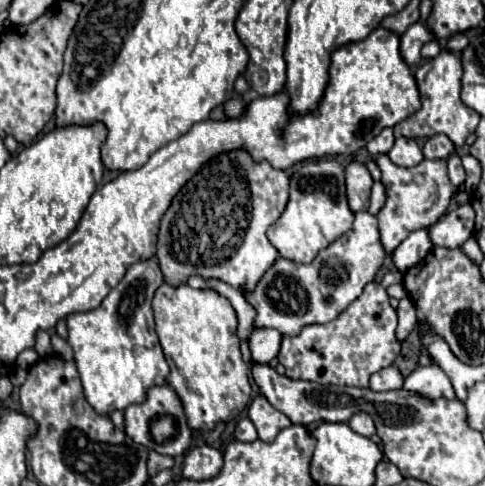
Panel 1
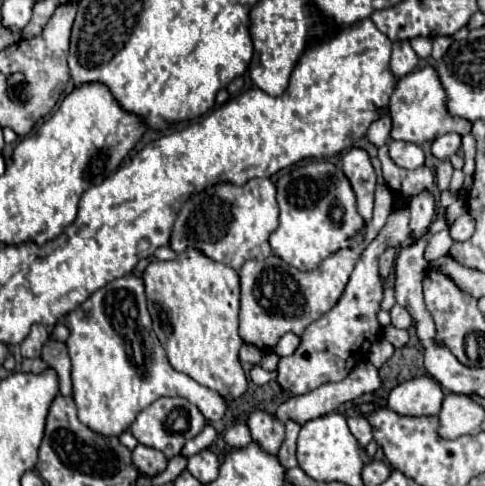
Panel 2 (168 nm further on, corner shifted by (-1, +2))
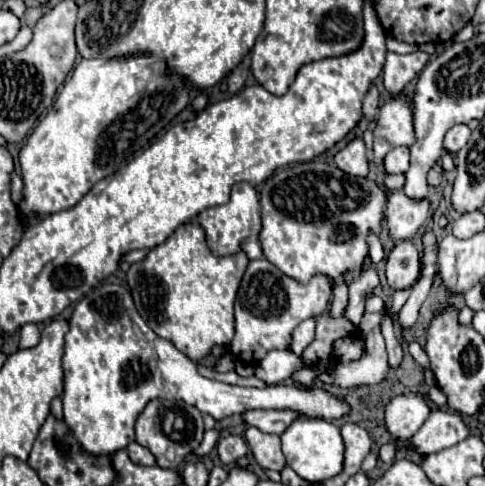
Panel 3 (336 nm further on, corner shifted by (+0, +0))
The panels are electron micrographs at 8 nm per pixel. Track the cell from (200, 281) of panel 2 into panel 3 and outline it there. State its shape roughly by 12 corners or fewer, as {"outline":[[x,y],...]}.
{"outline":[[191,220],[131,264],[147,326],[199,362],[235,334],[245,252]]}

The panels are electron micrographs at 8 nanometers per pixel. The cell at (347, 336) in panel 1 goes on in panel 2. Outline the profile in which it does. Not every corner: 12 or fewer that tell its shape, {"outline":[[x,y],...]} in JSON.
{"outline":[[408,208],[390,214],[344,298],[280,358],[278,384],[308,394],[344,380],[382,338],[378,258],[404,244]]}

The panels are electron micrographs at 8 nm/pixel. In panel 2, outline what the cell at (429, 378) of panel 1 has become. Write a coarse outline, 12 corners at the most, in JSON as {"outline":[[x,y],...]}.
{"outline":[[432,376],[396,386],[388,408],[408,416],[440,412],[444,392]]}

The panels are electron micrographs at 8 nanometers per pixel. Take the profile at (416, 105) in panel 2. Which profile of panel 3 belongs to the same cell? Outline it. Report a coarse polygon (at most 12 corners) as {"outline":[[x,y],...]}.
{"outline":[[391,98],[379,108],[373,162],[415,142],[409,100]]}

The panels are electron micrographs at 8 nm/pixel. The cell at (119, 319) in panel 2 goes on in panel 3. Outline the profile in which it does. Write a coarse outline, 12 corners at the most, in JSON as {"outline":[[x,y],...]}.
{"outline":[[95,286],[65,334],[63,422],[89,456],[135,440],[153,398],[221,420],[337,420],[317,386],[201,376],[129,290]]}

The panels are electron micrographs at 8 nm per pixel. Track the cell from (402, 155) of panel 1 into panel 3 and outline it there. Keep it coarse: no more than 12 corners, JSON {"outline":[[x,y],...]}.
{"outline":[[393,148],[385,156],[389,174],[403,174],[409,168],[409,148]]}

